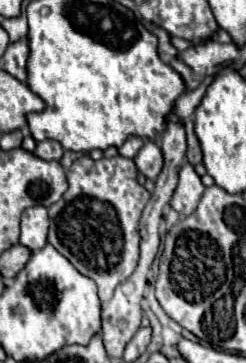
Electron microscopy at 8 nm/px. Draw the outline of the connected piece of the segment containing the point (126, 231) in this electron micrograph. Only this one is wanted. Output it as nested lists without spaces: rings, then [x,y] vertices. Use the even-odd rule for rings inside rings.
[[[90,156],[78,158],[66,172],[68,190],[48,208],[50,232],[48,242],[70,260],[70,264],[98,284],[102,304],[112,298],[114,288],[130,278],[138,264],[140,214],[150,194],[136,180],[134,160],[114,156],[94,162]]]

